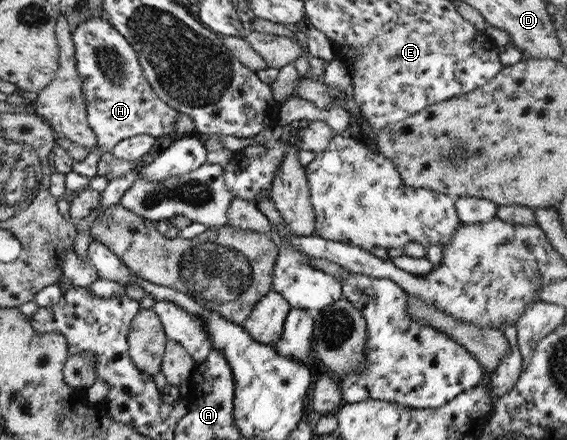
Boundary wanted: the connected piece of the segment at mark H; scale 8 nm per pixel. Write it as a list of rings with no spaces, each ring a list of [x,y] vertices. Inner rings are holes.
[[[102,16],[94,17],[76,26],[72,33],[72,40],[75,48],[76,70],[86,99],[87,121],[95,132],[97,146],[102,148],[102,153],[111,153],[118,143],[132,136],[148,135],[157,139],[163,134],[174,134],[173,128],[181,112],[166,104],[153,91],[142,72],[136,52],[118,30],[115,30]]]

